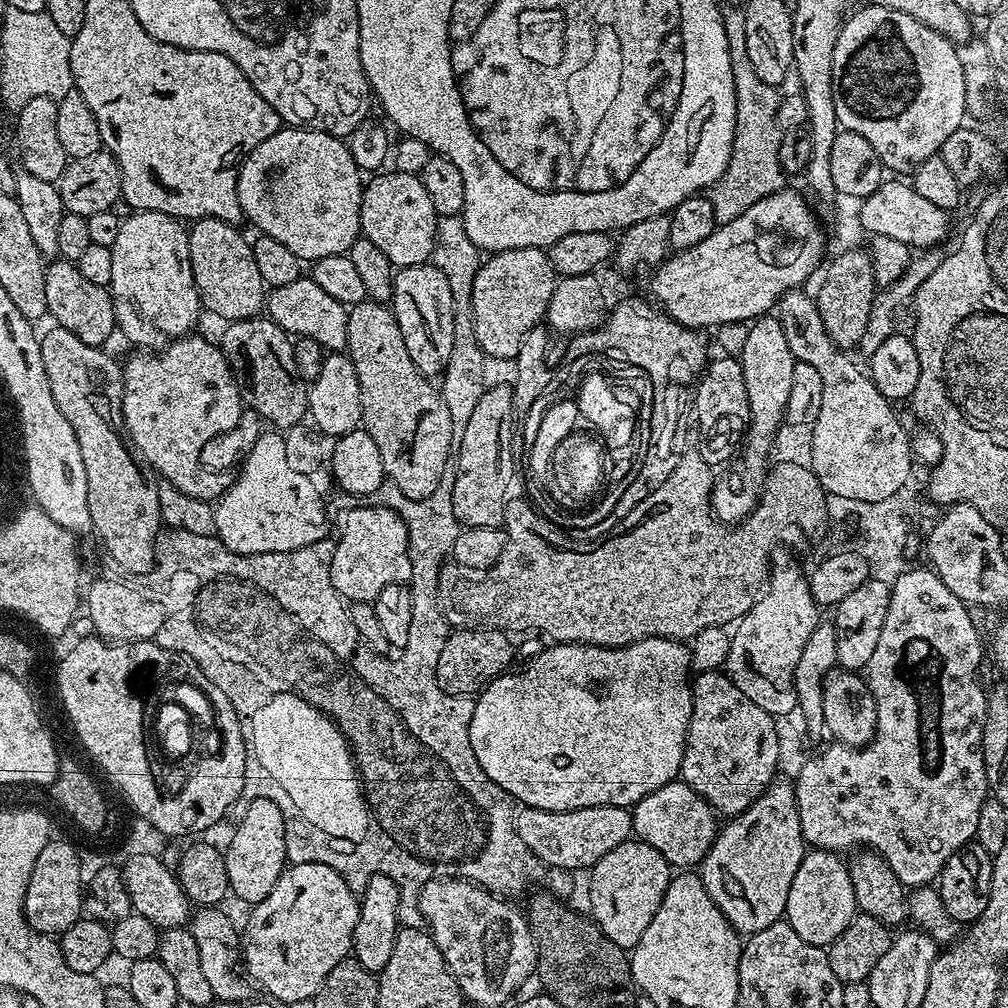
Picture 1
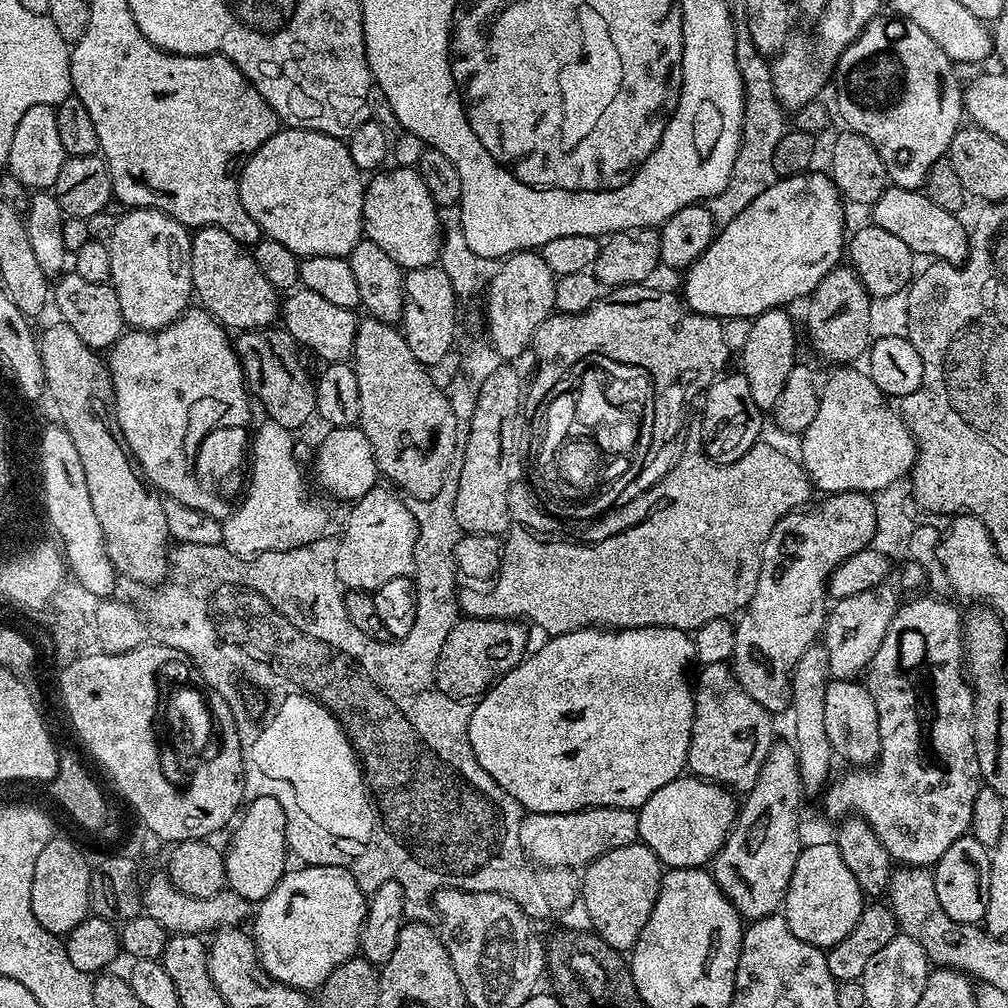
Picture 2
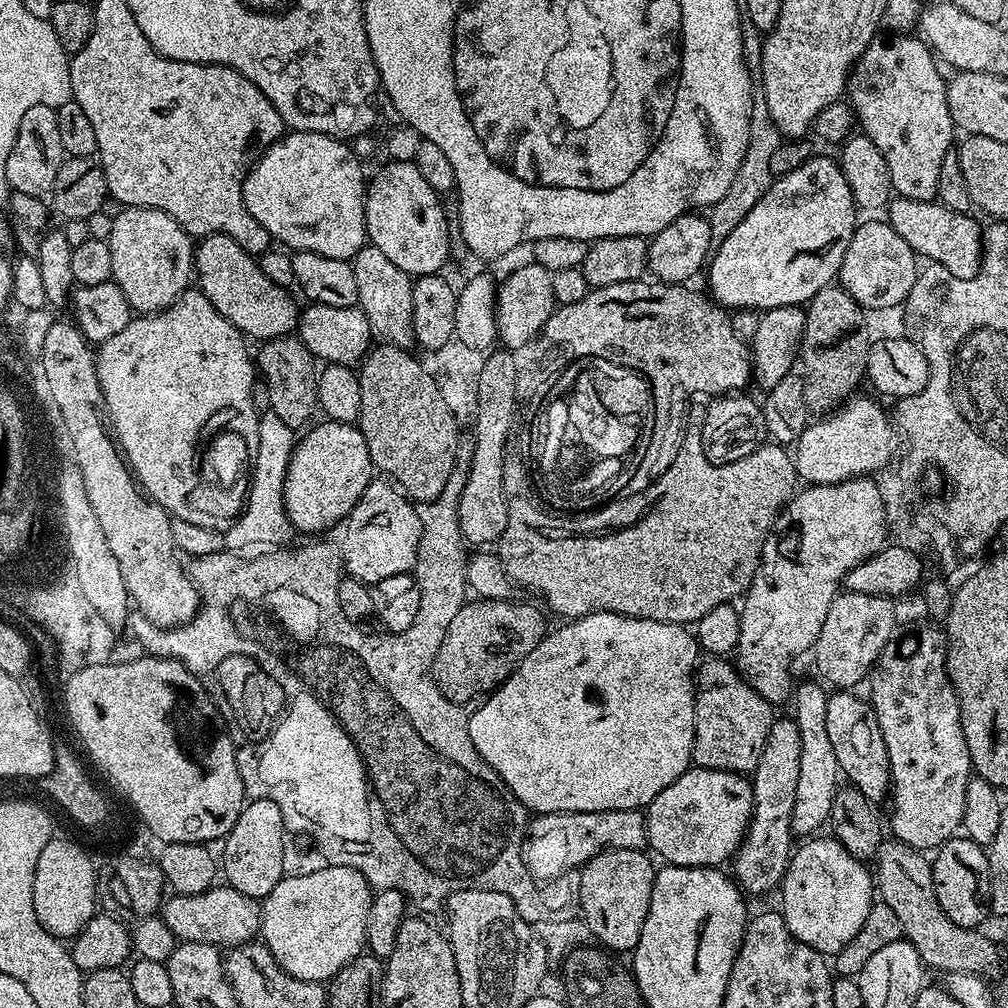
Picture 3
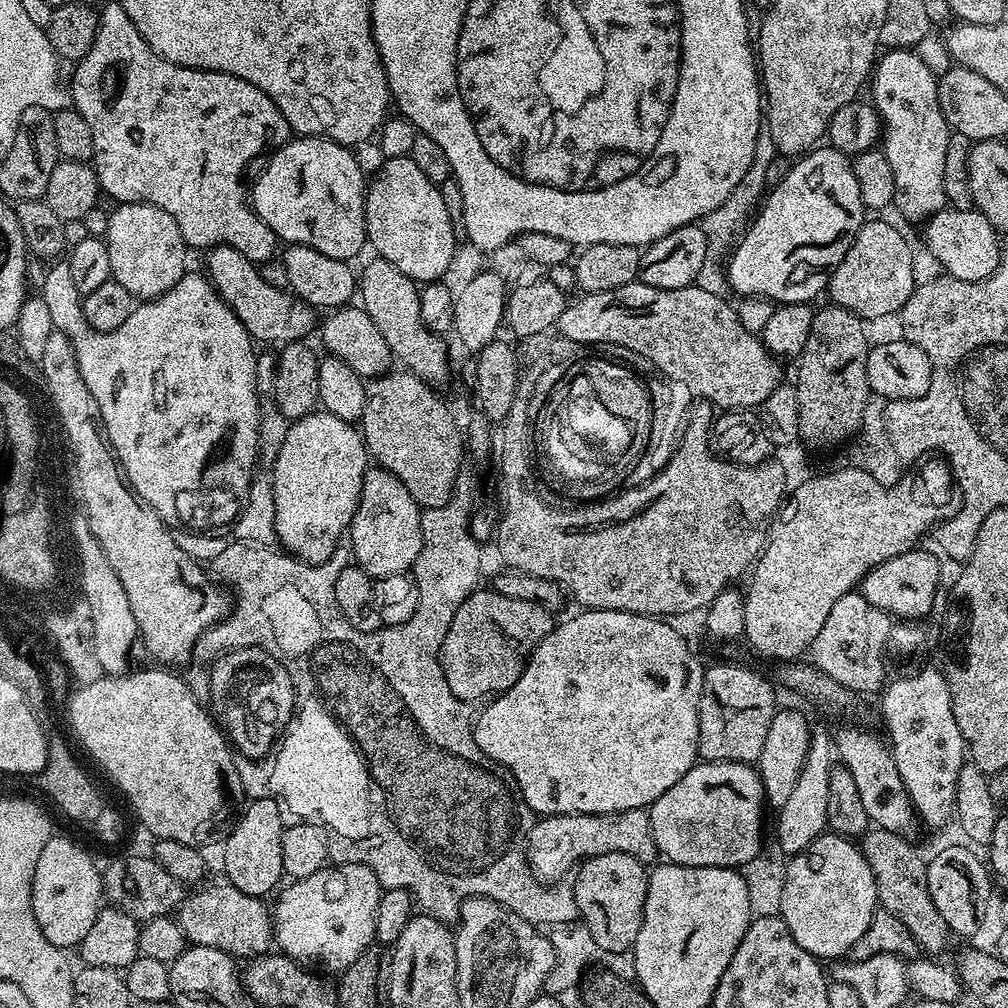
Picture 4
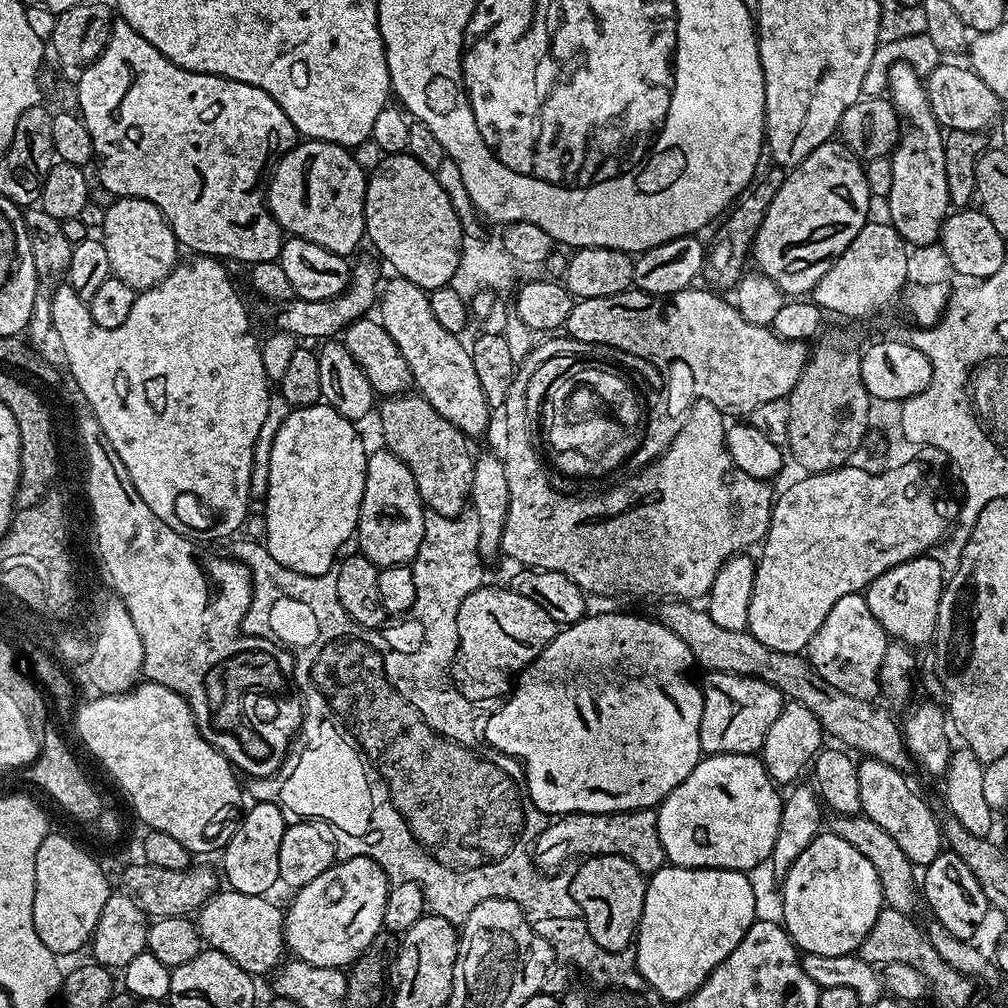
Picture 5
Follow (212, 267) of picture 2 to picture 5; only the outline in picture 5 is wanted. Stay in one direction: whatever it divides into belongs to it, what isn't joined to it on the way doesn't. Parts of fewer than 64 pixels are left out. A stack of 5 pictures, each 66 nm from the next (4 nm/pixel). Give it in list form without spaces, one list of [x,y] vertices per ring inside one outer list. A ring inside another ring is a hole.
[[[360,260],[357,264],[353,263],[348,273],[347,286],[342,290],[342,294],[338,294],[334,298],[329,300],[293,298],[287,301],[281,307],[284,309],[280,312],[279,327],[301,341],[312,342],[308,340],[316,340],[315,342],[324,342],[329,338],[339,337],[344,329],[349,328],[356,320],[365,319],[371,313],[368,311],[371,308],[373,311],[377,307],[378,293],[382,288],[380,272],[376,269],[377,261],[373,260]]]

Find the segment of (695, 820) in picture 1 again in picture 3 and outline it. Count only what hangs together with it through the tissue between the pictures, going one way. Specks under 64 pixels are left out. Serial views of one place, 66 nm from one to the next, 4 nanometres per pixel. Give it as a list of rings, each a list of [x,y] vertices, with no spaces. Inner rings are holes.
[[[692,766],[648,803],[644,817],[648,831],[648,848],[657,857],[660,855],[664,862],[683,868],[724,866],[735,857],[740,843],[744,841],[751,817],[752,785],[741,773]]]

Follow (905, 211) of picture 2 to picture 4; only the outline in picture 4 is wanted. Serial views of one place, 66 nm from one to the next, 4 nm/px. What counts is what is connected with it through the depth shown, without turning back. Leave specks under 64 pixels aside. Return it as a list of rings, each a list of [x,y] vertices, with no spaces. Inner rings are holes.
[[[946,206],[940,212],[934,213],[923,228],[924,240],[928,243],[933,258],[955,280],[977,284],[980,280],[990,278],[990,274],[998,270],[1002,237],[990,222],[990,218],[986,218],[981,212]]]

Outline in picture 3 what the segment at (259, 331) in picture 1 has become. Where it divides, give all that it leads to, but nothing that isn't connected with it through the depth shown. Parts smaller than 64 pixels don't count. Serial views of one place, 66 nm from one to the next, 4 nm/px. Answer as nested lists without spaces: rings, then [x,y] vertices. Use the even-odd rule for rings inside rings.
[[[296,334],[265,340],[259,348],[260,353],[255,353],[254,363],[262,377],[262,383],[269,390],[270,409],[278,414],[288,427],[295,430],[303,429],[313,419],[311,416],[318,412],[320,402],[316,357],[310,354],[310,350],[306,350],[306,346]]]

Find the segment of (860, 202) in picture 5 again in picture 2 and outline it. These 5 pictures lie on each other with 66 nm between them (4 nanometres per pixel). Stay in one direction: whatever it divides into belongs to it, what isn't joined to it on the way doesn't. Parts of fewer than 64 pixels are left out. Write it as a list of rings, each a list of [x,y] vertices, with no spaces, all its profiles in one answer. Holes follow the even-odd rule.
[[[816,171],[777,178],[746,210],[717,231],[706,251],[683,273],[682,299],[692,312],[717,318],[754,318],[771,308],[792,306],[788,304],[808,298],[828,272],[841,263],[846,252],[846,204],[829,173]]]

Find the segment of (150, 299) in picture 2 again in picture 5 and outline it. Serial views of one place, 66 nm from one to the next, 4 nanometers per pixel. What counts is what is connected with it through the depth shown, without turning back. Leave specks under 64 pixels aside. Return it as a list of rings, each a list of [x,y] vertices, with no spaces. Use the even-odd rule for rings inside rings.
[[[133,196],[116,198],[111,202],[113,204],[109,203],[104,210],[102,239],[110,257],[112,275],[137,290],[152,288],[171,274],[178,263],[176,236],[158,206]]]

